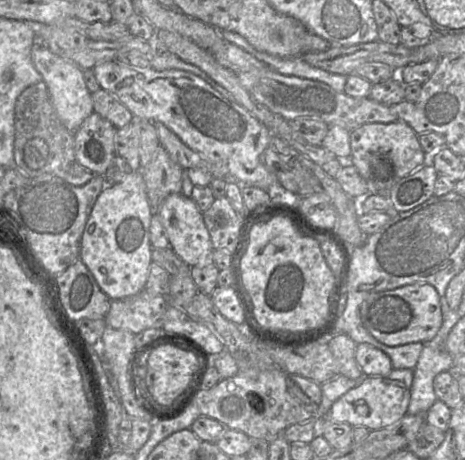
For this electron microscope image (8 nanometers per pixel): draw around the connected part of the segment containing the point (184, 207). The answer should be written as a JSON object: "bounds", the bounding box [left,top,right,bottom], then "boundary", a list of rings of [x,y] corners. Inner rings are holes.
{"bounds":[157,193,213,267],"boundary":[[[182,193],[170,195],[157,214],[169,241],[169,248],[190,267],[203,267],[211,264],[213,246],[203,220],[203,212],[196,203]]]}

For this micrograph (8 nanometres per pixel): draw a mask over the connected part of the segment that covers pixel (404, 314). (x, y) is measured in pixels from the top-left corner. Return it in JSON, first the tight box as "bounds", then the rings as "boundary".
{"bounds":[359,284,443,346],"boundary":[[[430,284],[406,285],[393,290],[371,293],[359,306],[363,326],[379,342],[388,346],[431,341],[443,324],[441,298]]]}

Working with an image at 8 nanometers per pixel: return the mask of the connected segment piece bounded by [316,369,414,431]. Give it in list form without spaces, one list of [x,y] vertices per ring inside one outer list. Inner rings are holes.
[[[393,369],[385,376],[365,376],[356,387],[336,400],[323,417],[316,418],[365,427],[370,431],[392,426],[408,414],[413,375],[412,369]]]

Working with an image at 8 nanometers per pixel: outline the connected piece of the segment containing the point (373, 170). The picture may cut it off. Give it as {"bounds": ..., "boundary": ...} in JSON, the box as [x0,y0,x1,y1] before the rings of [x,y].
{"bounds":[350,122,426,197],"boundary":[[[405,122],[369,123],[350,131],[350,161],[367,183],[367,193],[388,197],[390,188],[402,178],[424,165],[426,153],[422,149],[418,134]]]}

